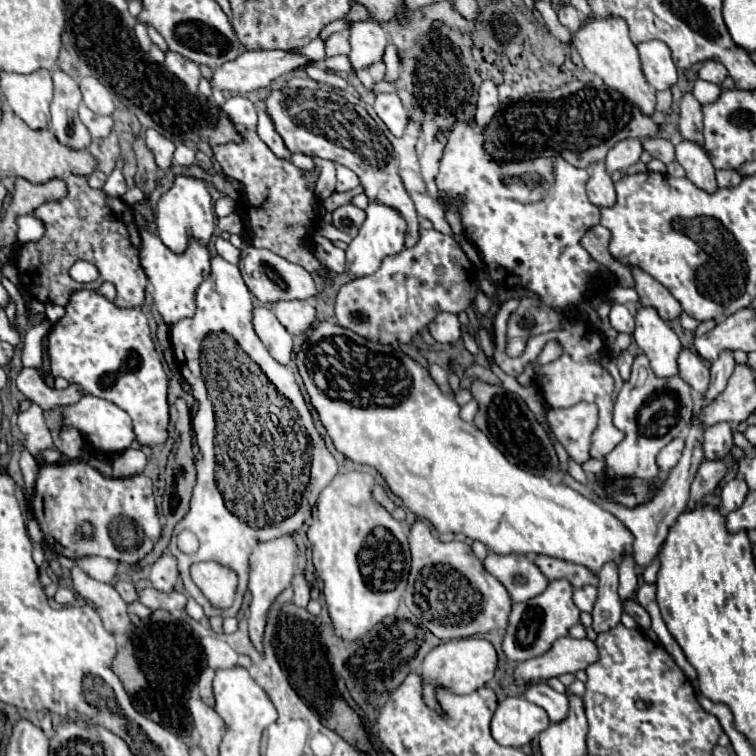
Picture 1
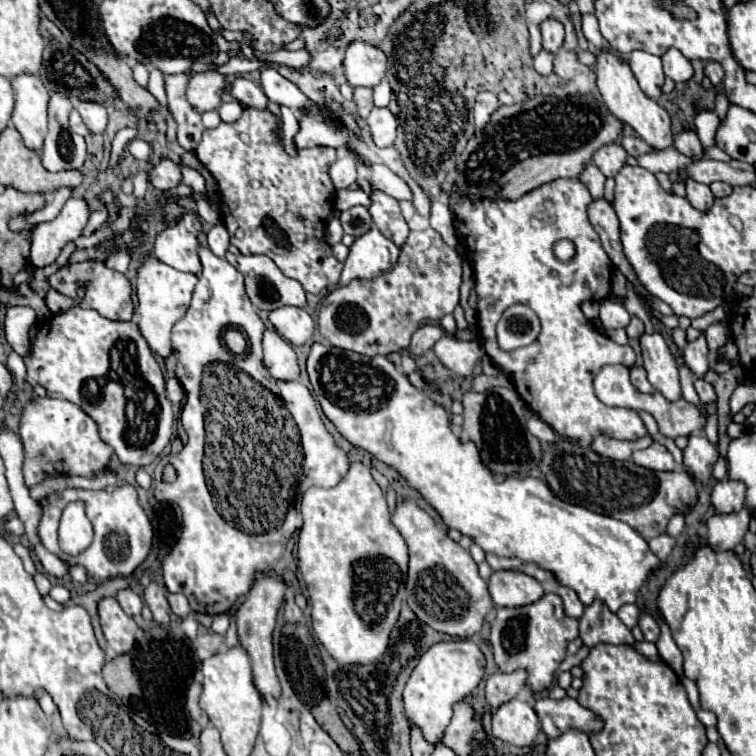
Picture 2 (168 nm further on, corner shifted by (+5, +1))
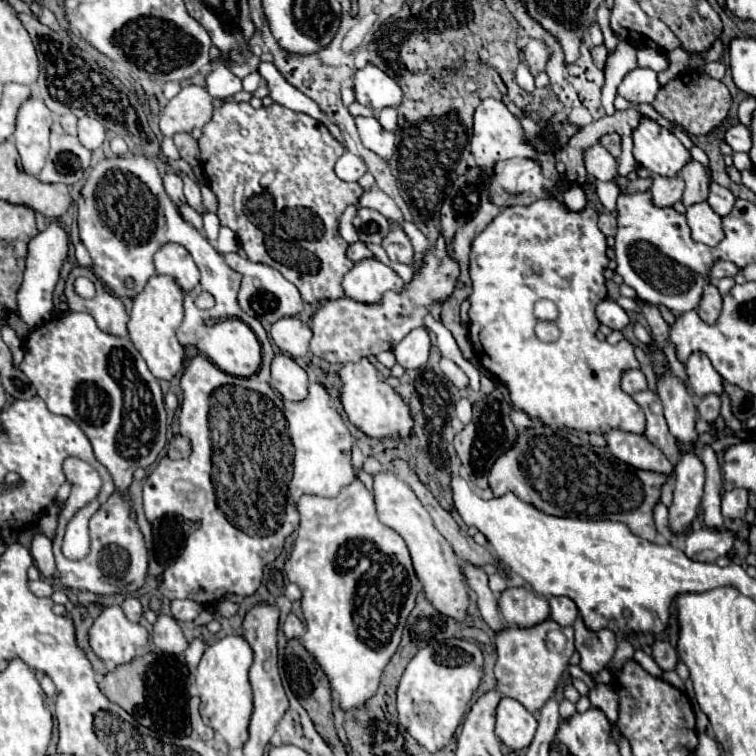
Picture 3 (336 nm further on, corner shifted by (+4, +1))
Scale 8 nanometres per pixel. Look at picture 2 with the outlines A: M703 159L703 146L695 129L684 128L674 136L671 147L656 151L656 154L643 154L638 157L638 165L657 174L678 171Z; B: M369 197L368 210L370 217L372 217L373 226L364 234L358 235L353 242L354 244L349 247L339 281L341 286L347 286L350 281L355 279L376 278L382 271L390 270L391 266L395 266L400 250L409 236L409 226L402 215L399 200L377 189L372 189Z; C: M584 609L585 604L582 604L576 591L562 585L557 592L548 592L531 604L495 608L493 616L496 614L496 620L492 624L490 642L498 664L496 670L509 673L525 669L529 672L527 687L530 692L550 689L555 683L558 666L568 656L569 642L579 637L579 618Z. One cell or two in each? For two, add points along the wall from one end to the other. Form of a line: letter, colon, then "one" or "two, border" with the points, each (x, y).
A: two, border (672, 146), (684, 154), (696, 160)
B: two, border (373, 225), (387, 236), (401, 248)
C: two, border (555, 592), (561, 597), (563, 609), (570, 616), (578, 619)

